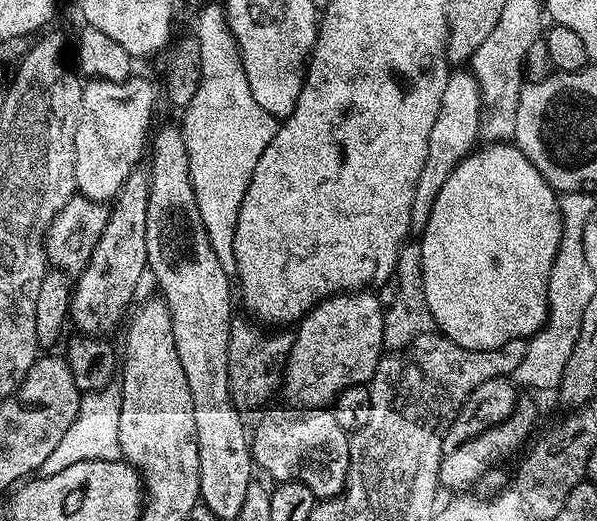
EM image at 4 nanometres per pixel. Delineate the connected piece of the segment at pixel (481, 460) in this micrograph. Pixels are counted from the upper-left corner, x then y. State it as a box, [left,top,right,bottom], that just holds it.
[438,397,537,493]

